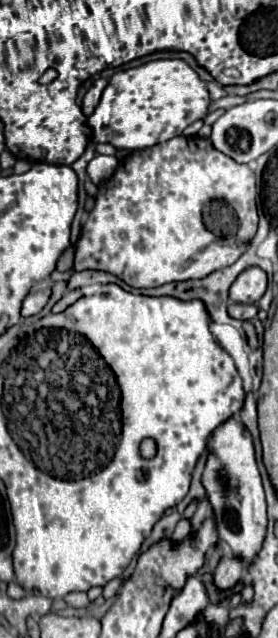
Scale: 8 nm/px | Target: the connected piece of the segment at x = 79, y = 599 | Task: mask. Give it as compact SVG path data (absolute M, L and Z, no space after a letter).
M71 592L65 596L65 602L73 608L85 608L89 604L89 598L85 592Z

